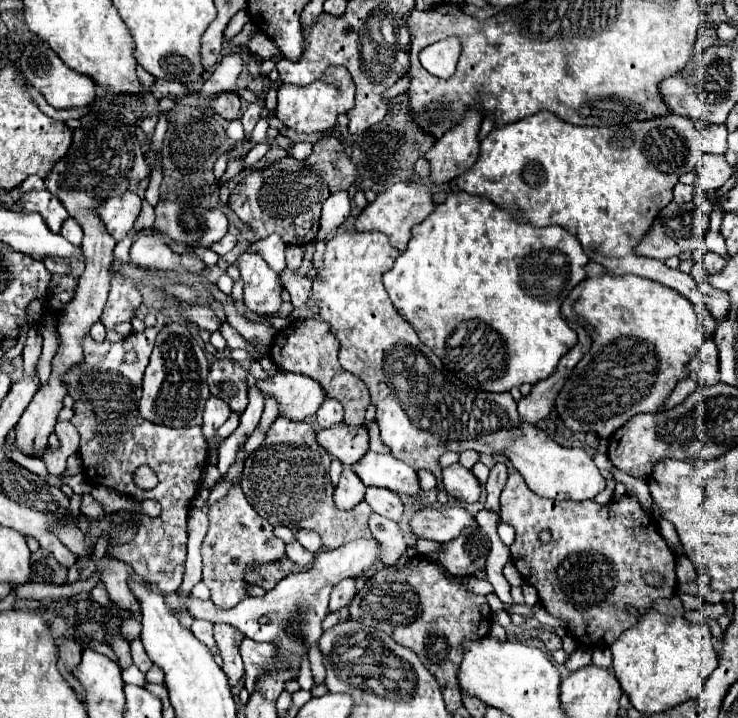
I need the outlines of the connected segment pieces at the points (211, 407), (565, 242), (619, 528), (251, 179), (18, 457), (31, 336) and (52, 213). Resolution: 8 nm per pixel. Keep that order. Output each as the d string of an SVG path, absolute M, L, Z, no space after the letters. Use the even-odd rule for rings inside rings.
M208 398L206 408L204 408L204 424L202 424L202 432L206 436L206 442L212 446L216 442L216 432L218 428L228 420L228 416L232 414L230 406L226 406L226 402L222 402L220 398Z
M458 190L458 192L450 192L448 198L442 204L438 204L436 210L426 220L422 220L420 224L416 224L412 228L412 238L408 242L408 248L396 258L392 270L388 270L384 274L384 286L390 294L394 308L398 310L398 314L416 330L420 342L426 344L452 374L456 374L462 382L466 382L468 386L472 386L476 390L510 392L514 386L536 384L536 382L552 376L560 358L576 346L578 336L566 324L566 320L562 320L560 306L562 306L564 298L570 294L570 290L586 278L586 270L584 270L586 264L588 264L588 256L584 254L580 242L572 234L568 234L564 228L560 228L556 224L538 228L532 222L522 220L522 214L514 208L502 208L502 206L494 204L492 200L486 200L482 196L472 196L468 192Z
M512 472L500 496L500 518L516 530L516 540L510 546L514 566L538 590L540 606L566 622L566 630L578 646L608 648L624 630L636 626L638 618L624 612L624 604L632 604L642 614L658 598L674 596L676 558L660 536L656 520L632 496L622 496L606 506L594 500L550 500L534 494L522 476ZM542 528L552 532L548 544L538 540ZM648 570L664 576L662 588L644 584Z
M324 136L312 144L312 154L306 160L286 156L264 170L250 172L232 190L228 206L242 222L252 226L260 238L278 232L286 244L308 244L318 234L324 200L338 190L348 190L356 178L358 168L346 154L340 140Z
M16 452L16 454L14 454L14 462L22 464L24 468L28 468L30 472L34 472L34 474L38 474L38 476L42 476L42 478L48 478L48 470L46 470L44 462L38 460L38 458L26 458L26 456L22 456L22 454Z
M32 326L30 332L28 332L28 340L26 340L24 352L22 352L22 356L24 356L24 372L30 372L30 374L34 372L32 366L34 366L34 362L40 358L40 352L42 352L42 336L40 336L40 332Z
M30 190L26 194L22 194L22 198L16 202L16 208L24 210L24 212L38 212L42 214L46 226L50 226L52 232L60 232L62 222L68 218L66 208L62 206L62 202L58 198L54 198L48 190Z

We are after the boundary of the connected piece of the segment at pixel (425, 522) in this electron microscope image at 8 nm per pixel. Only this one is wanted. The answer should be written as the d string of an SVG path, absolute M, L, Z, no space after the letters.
M434 506L416 512L410 522L418 538L434 542L450 542L462 534L464 528L476 528L476 518L462 506Z

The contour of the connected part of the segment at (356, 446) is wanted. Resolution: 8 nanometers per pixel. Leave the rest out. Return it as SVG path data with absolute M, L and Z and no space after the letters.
M330 426L316 434L320 446L324 446L334 458L344 464L356 464L368 452L368 430L364 426Z

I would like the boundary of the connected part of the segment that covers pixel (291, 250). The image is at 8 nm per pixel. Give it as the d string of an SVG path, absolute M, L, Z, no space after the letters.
M286 246L286 264L288 268L300 268L302 260L304 260L304 252L306 246Z

